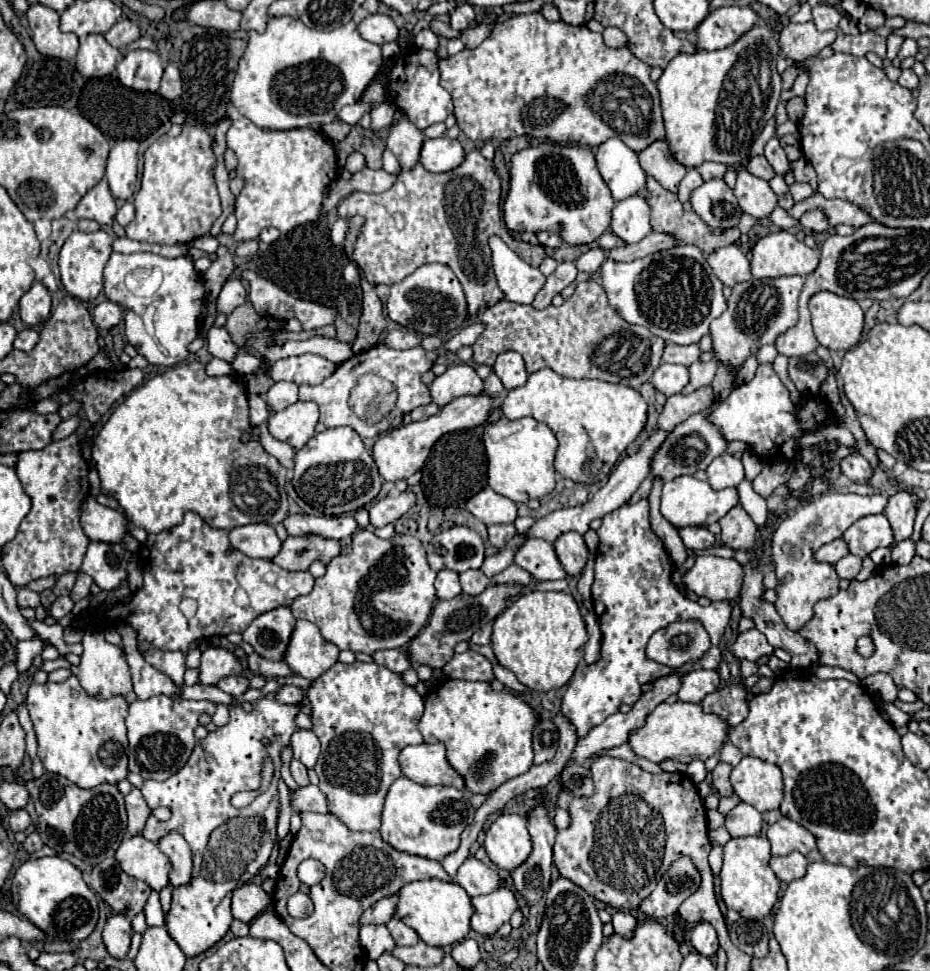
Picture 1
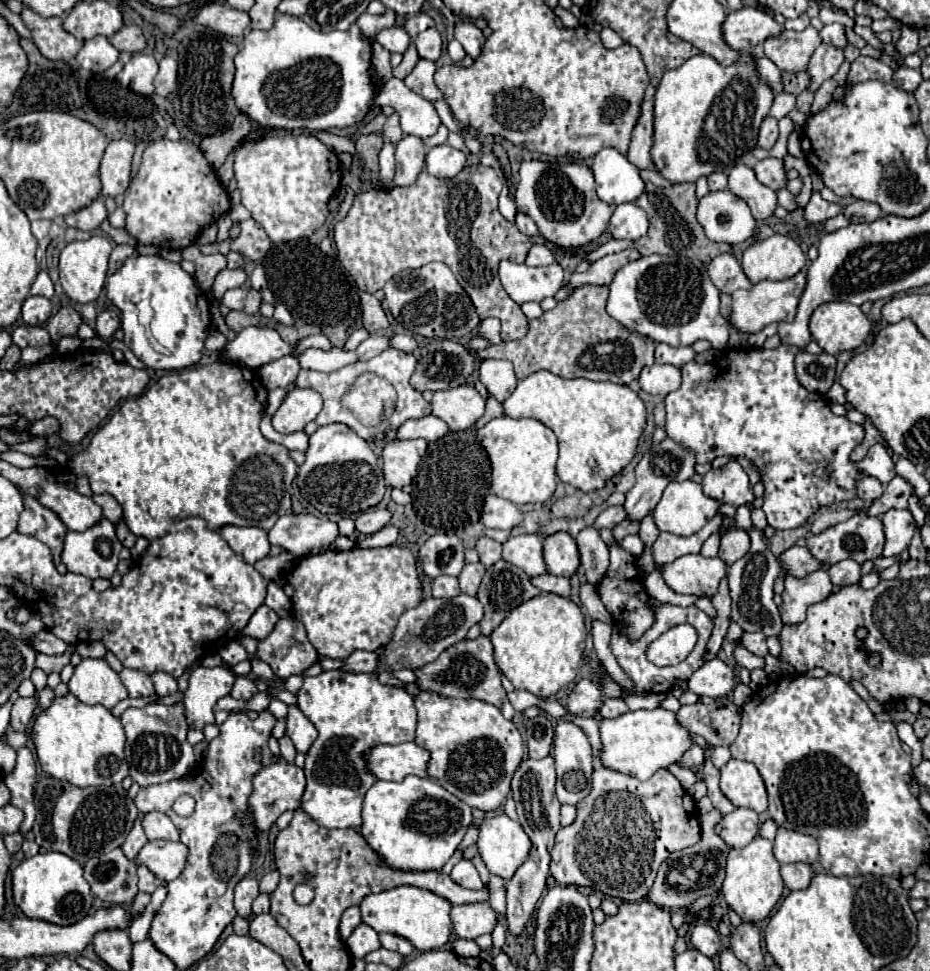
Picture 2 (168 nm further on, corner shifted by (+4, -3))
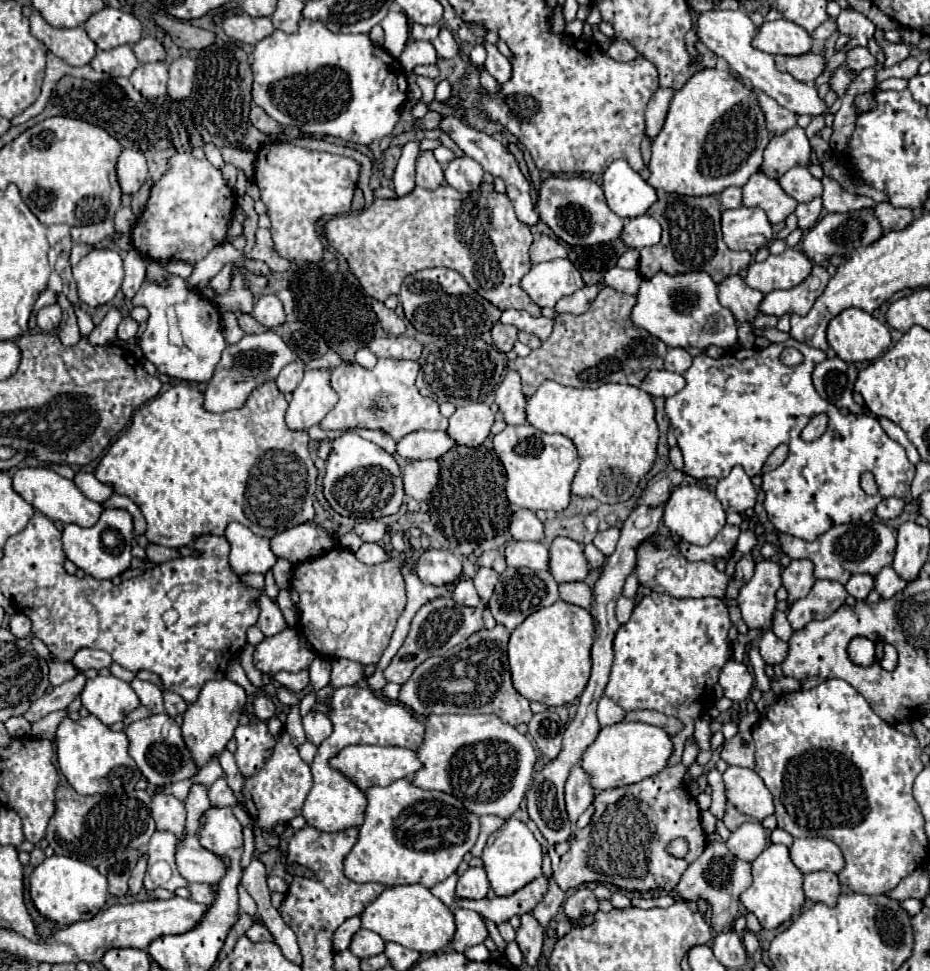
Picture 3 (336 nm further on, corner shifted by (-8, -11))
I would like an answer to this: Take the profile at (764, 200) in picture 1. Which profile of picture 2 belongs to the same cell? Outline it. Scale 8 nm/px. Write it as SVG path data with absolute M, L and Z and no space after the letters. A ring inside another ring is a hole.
M735 165L729 173L727 189L741 197L749 207L755 219L767 219L773 215L777 207L777 193L765 185L761 185L747 165Z

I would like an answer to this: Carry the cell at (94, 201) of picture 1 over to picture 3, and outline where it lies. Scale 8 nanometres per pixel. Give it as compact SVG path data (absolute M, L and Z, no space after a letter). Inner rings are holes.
M105 219L101 223L95 223L95 225L83 225L83 227L71 227L71 237L73 237L73 243L99 243L103 241L107 235L111 235L115 229L113 229L113 221L111 219Z

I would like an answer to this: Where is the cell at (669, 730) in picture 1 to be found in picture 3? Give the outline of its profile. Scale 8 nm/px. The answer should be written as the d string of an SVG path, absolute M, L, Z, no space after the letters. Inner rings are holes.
M623 721L609 727L601 727L597 739L583 753L581 765L585 771L593 775L591 785L595 787L595 791L603 791L609 787L633 785L651 775L659 775L667 767L671 751L673 751L673 741L661 727L649 723Z

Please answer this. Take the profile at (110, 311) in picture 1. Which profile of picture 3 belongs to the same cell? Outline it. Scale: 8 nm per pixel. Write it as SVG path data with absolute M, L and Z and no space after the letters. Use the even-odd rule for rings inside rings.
M125 317L117 327L117 341L129 341L137 335L137 331L139 331L139 323L131 317Z

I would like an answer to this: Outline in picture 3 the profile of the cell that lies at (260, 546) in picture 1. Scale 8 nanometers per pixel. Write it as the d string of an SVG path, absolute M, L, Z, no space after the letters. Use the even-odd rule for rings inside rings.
M229 523L225 529L225 537L231 543L231 567L235 573L267 573L277 557L269 547L267 537L255 535L249 527L241 523Z

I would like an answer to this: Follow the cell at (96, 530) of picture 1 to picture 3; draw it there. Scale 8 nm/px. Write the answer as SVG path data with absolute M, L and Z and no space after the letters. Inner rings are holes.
M27 467L27 469L17 469L13 475L13 487L19 495L23 495L23 499L27 499L27 503L31 503L37 511L41 511L45 517L53 519L53 521L61 521L63 525L67 523L75 523L81 527L93 527L99 521L99 515L103 513L103 505L95 503L91 499L87 499L73 481L57 475L51 469L45 467Z

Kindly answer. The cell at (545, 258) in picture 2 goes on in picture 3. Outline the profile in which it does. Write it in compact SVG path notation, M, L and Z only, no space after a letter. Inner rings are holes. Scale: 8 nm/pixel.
M539 235L533 245L531 245L531 261L533 263L543 263L543 261L551 261L551 259L561 259L567 257L565 247L561 245L561 241L547 237L547 235Z

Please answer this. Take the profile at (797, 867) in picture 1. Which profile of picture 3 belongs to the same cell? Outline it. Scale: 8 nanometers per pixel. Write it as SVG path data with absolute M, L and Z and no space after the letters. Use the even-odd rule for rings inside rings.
M815 871L815 873L807 873L803 877L803 891L805 891L807 899L833 907L837 903L841 887L839 887L835 873Z

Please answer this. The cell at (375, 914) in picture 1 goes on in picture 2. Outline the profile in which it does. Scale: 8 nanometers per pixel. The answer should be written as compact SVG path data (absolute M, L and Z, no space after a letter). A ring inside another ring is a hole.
M349 907L343 915L341 915L341 923L339 923L339 937L343 941L347 941L347 937L351 935L351 931L361 923L361 913L359 907Z

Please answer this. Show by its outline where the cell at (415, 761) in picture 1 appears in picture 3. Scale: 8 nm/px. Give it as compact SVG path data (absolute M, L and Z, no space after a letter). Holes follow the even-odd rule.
M351 745L351 747L345 747L337 757L331 759L331 767L345 773L353 783L357 783L363 791L367 791L367 787L387 785L387 783L393 783L395 779L403 779L403 777L411 779L411 775L415 775L415 771L419 771L419 767L423 767L423 763L419 763L419 757L411 749Z

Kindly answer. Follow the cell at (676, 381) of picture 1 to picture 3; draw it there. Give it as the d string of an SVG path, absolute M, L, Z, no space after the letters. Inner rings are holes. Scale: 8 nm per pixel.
M665 369L651 371L641 383L641 389L645 393L649 393L651 397L663 397L663 399L669 399L683 387L685 387L685 377L679 373L665 371Z

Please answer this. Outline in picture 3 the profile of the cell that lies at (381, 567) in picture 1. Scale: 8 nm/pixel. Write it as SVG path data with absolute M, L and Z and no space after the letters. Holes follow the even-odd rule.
M335 547L323 557L299 563L291 585L299 593L301 631L321 657L351 659L363 665L377 663L389 645L395 623L405 609L405 583L399 571L401 557L379 565L361 563L351 551Z

